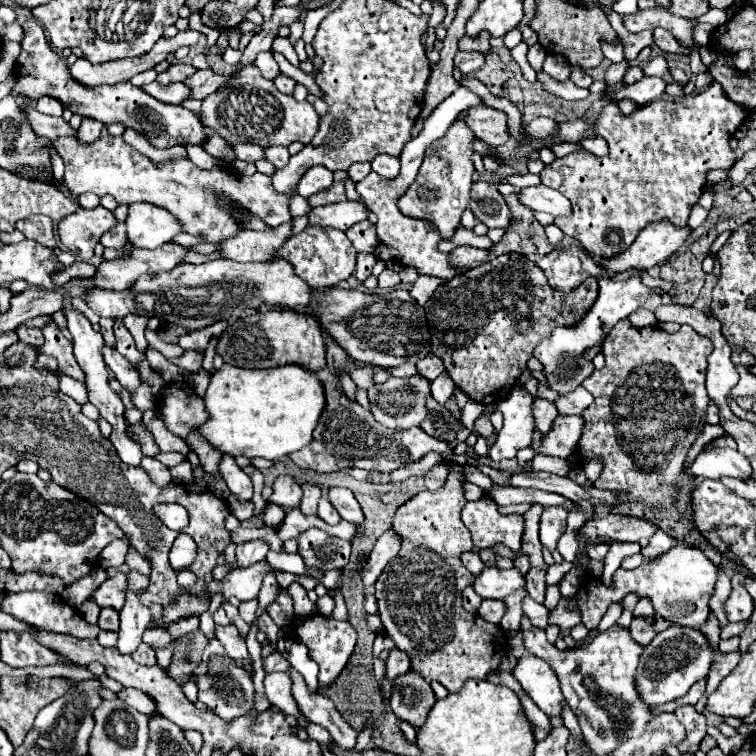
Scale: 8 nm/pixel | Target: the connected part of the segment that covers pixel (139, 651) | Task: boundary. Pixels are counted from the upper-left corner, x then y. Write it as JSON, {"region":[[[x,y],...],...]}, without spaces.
{"region":[[[140,644],[136,648],[136,652],[132,654],[132,658],[138,662],[138,664],[144,664],[144,666],[154,666],[156,664],[156,656],[154,656],[154,650],[146,644]]]}

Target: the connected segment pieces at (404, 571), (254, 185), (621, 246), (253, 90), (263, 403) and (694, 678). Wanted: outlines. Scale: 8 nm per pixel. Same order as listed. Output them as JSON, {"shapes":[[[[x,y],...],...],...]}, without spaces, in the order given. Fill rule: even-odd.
{"shapes":[[[[452,462],[448,468],[446,484],[436,492],[420,492],[404,506],[396,510],[392,528],[402,536],[400,554],[388,562],[384,572],[380,574],[376,586],[376,600],[380,608],[380,620],[386,634],[396,642],[396,648],[408,652],[412,658],[412,670],[420,672],[428,682],[438,680],[448,692],[458,692],[466,680],[476,678],[484,680],[490,672],[498,670],[500,658],[508,652],[504,640],[496,642],[496,634],[500,626],[492,626],[484,622],[478,614],[466,612],[462,606],[462,590],[474,582],[474,574],[470,574],[460,556],[474,548],[468,528],[460,520],[460,512],[466,504],[464,498],[464,466]]],[[[62,136],[56,138],[52,146],[66,164],[64,182],[72,194],[78,196],[84,192],[92,192],[100,198],[110,194],[118,204],[152,202],[174,214],[186,234],[202,236],[210,244],[228,240],[242,230],[240,218],[236,218],[230,208],[244,210],[260,218],[266,226],[280,226],[292,220],[288,212],[288,202],[296,194],[296,190],[288,194],[288,198],[280,198],[280,194],[272,190],[270,178],[258,172],[254,176],[242,176],[230,168],[202,170],[194,166],[188,158],[156,164],[148,156],[128,146],[122,138],[114,136],[98,138],[92,144],[80,144],[72,136]],[[220,198],[224,198],[226,204],[222,204]]],[[[712,82],[704,92],[686,100],[654,100],[640,106],[632,114],[622,114],[618,106],[604,106],[590,130],[590,136],[602,136],[608,144],[608,156],[594,156],[588,150],[578,150],[566,158],[554,160],[540,172],[544,186],[556,188],[572,202],[572,216],[560,216],[554,224],[566,234],[576,238],[584,250],[600,258],[612,258],[624,252],[650,222],[670,220],[674,226],[686,226],[692,206],[698,202],[706,184],[706,174],[712,168],[728,170],[736,162],[736,154],[728,142],[732,134],[744,124],[748,110],[732,102],[718,82]]],[[[250,64],[228,80],[216,94],[202,102],[202,118],[224,140],[250,142],[258,146],[290,146],[292,142],[310,144],[318,132],[318,114],[310,102],[296,102],[294,96],[282,94],[272,80],[266,80],[260,70]]],[[[224,364],[210,380],[204,406],[208,420],[200,424],[198,432],[218,452],[276,460],[312,442],[312,430],[320,410],[324,410],[324,388],[316,374],[294,364],[270,370],[244,370]]],[[[670,626],[664,632],[656,634],[656,638],[644,648],[634,676],[636,692],[648,706],[676,700],[684,696],[690,690],[690,686],[696,684],[700,678],[706,678],[712,658],[714,654],[708,648],[708,642],[700,630]]]]}

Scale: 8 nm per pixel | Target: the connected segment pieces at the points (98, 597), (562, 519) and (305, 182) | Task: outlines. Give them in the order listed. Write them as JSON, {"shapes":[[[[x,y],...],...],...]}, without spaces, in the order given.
{"shapes":[[[[118,572],[116,576],[108,578],[102,586],[94,590],[92,600],[100,608],[114,608],[120,612],[124,606],[124,596],[126,596],[126,574]]],[[[550,506],[540,514],[540,542],[550,550],[556,550],[556,542],[566,530],[566,514],[564,506]]],[[[314,166],[312,170],[308,170],[304,174],[304,178],[300,178],[298,194],[308,198],[312,194],[318,194],[318,192],[330,188],[330,186],[332,186],[332,172],[324,170],[322,166]]]]}

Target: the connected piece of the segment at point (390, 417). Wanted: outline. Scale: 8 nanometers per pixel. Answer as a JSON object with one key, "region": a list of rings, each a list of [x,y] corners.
{"region":[[[420,376],[388,378],[384,384],[376,384],[368,388],[368,400],[370,400],[368,410],[380,424],[392,430],[406,430],[412,426],[420,426],[420,422],[428,418],[428,408],[426,408],[428,396],[430,396],[430,382],[426,378]]]}

